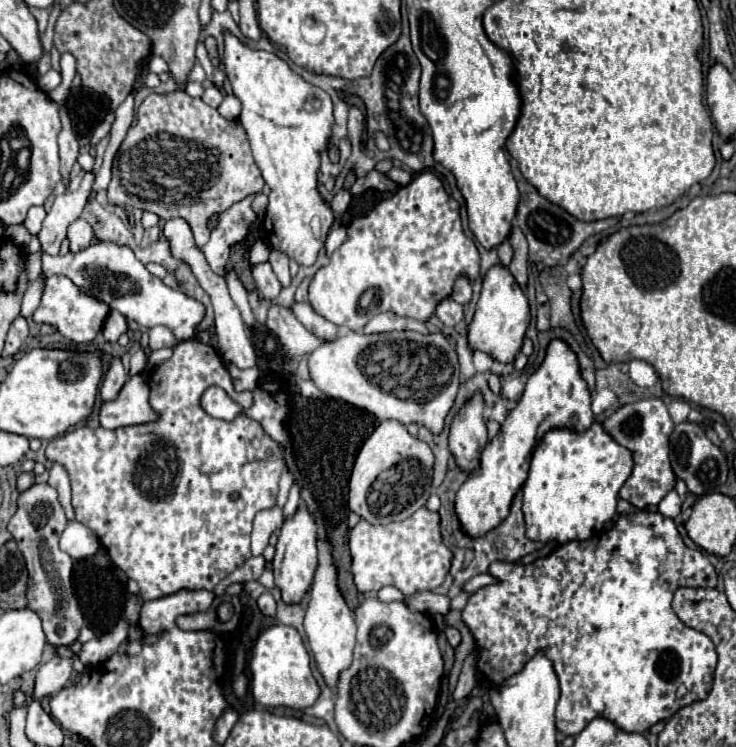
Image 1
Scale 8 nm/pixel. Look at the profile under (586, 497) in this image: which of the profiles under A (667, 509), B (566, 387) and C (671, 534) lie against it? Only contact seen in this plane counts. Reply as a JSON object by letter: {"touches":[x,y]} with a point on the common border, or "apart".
{"A":"apart","B":{"touches":[542,437]},"C":{"touches":[591,536]}}

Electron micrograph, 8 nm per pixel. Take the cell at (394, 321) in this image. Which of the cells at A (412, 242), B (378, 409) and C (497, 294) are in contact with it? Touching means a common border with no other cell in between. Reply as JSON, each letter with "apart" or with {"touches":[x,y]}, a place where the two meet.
{"A":{"touches":[394,314]},"B":{"touches":[395,330]},"C":"apart"}

